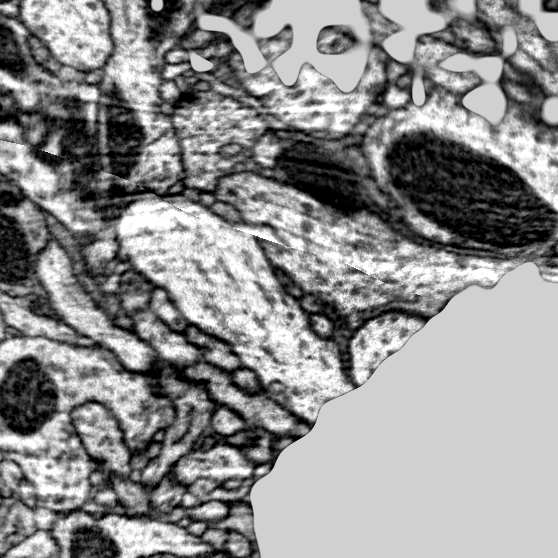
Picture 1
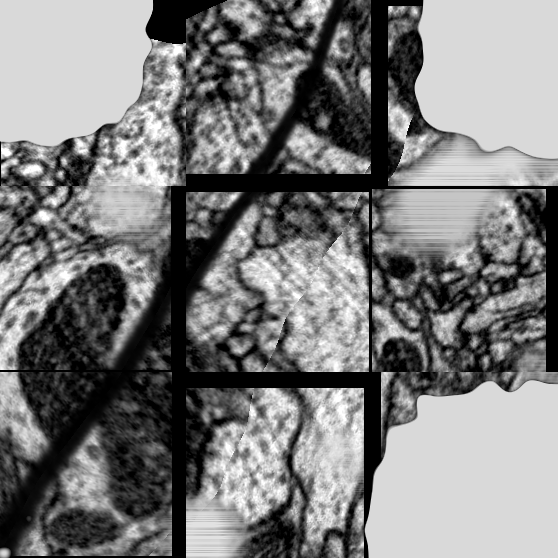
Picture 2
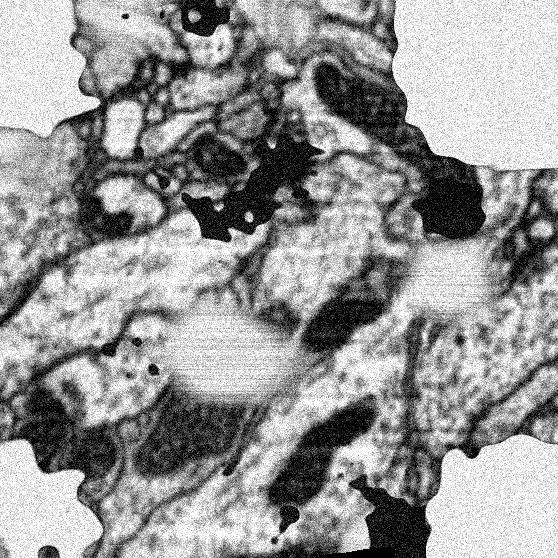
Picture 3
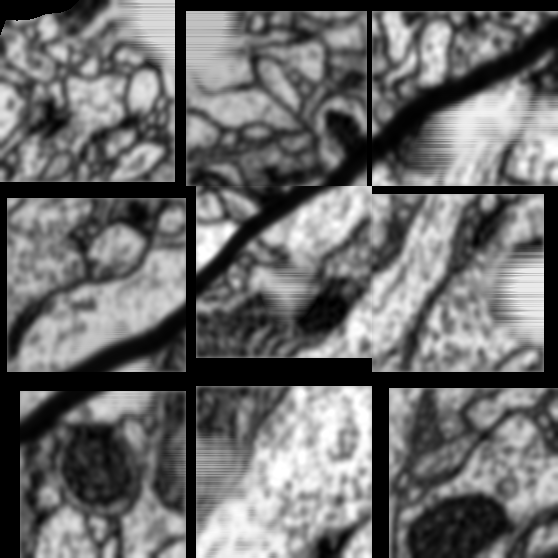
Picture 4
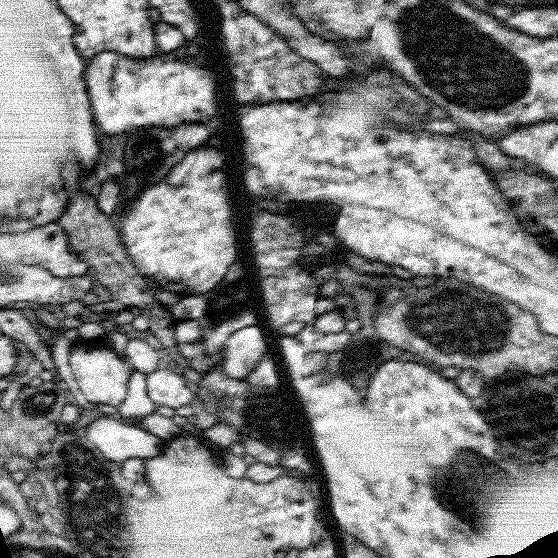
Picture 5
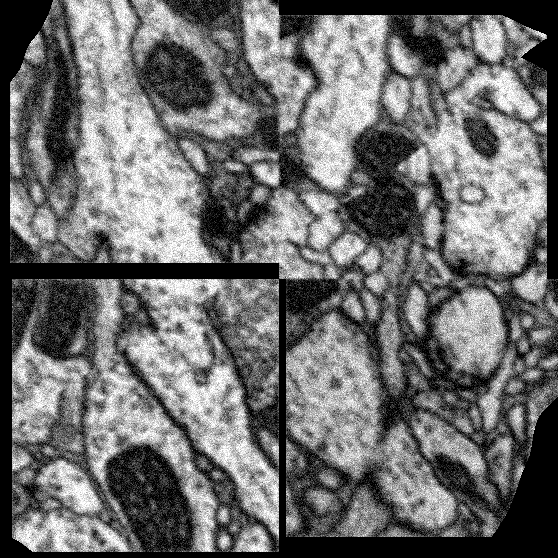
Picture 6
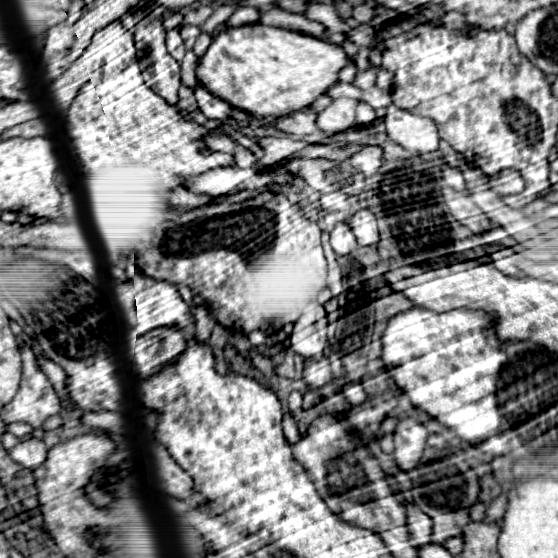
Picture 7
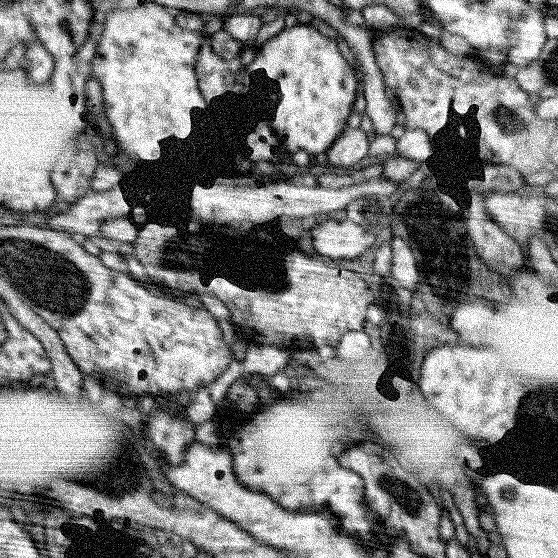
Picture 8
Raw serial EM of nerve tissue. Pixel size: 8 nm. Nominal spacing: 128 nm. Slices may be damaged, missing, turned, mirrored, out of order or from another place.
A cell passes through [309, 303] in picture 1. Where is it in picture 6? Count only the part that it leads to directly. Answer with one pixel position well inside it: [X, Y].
[275, 174]

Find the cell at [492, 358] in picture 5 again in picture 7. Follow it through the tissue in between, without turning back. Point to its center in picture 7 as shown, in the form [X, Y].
[348, 481]

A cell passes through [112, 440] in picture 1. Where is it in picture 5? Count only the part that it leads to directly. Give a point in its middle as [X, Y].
[102, 373]

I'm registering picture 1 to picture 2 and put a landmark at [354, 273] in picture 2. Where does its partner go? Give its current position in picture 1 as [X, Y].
[238, 340]

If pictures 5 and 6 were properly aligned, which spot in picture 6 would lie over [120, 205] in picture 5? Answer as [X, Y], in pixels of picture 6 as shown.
[348, 457]

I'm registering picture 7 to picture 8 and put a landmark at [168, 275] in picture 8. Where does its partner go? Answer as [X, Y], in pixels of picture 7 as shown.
[142, 272]

